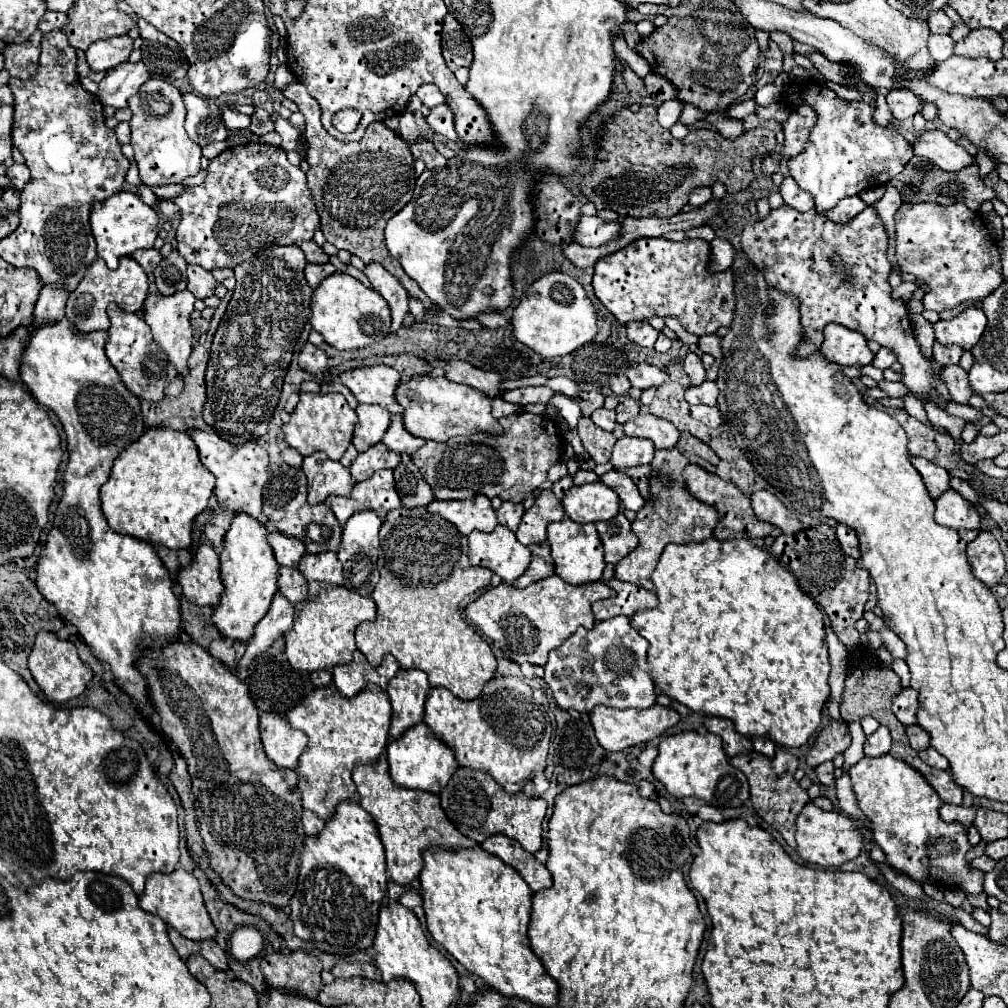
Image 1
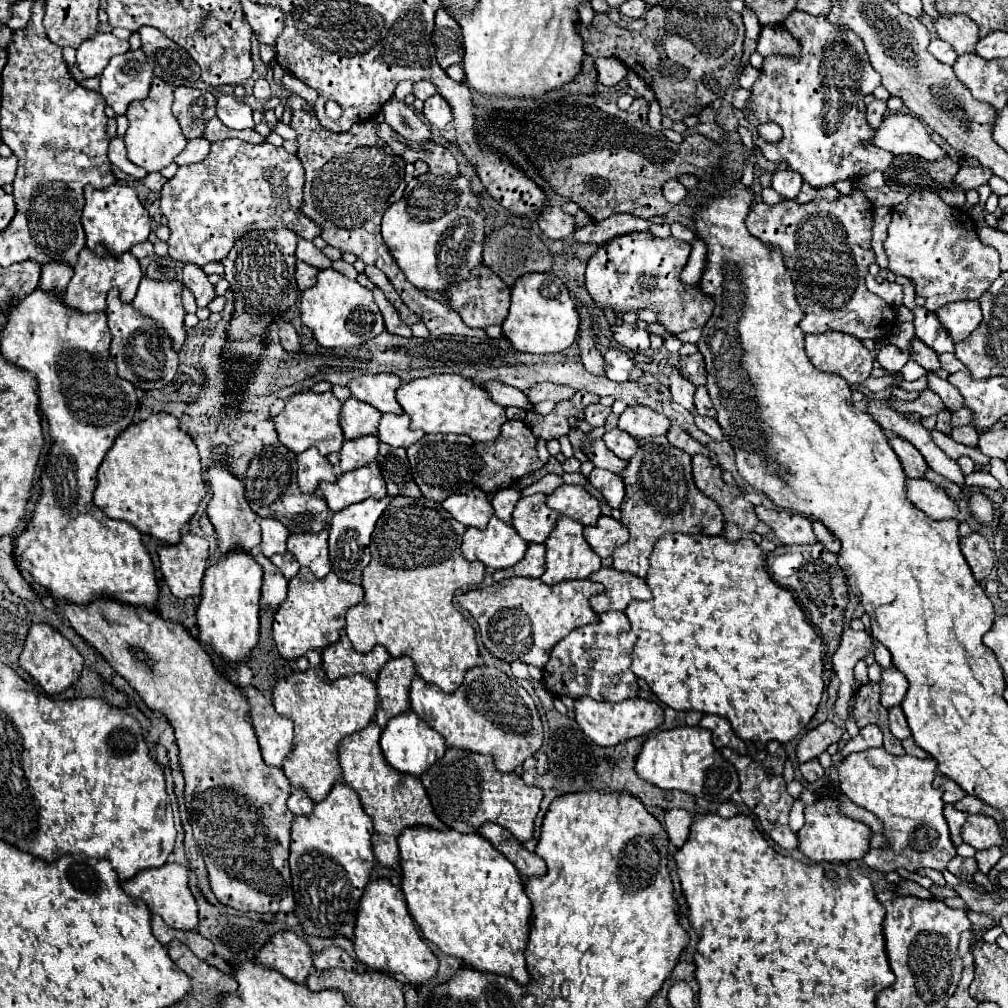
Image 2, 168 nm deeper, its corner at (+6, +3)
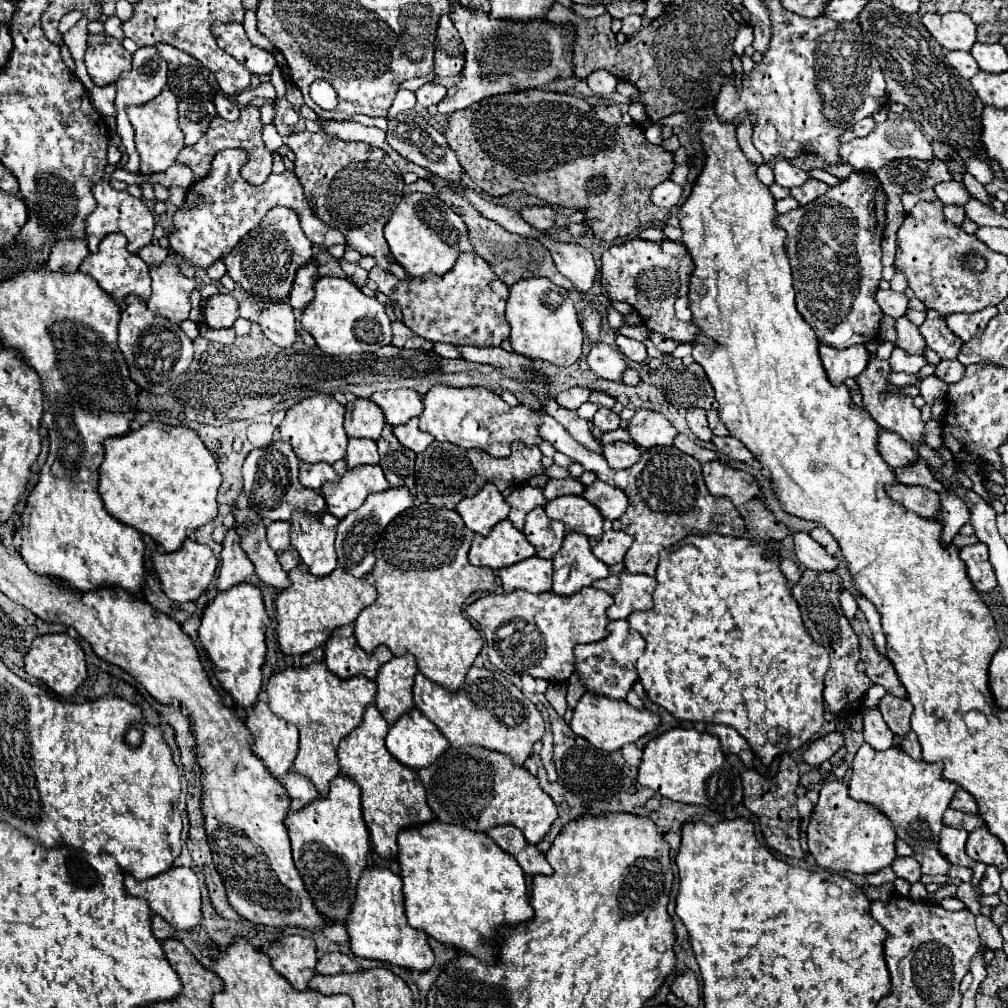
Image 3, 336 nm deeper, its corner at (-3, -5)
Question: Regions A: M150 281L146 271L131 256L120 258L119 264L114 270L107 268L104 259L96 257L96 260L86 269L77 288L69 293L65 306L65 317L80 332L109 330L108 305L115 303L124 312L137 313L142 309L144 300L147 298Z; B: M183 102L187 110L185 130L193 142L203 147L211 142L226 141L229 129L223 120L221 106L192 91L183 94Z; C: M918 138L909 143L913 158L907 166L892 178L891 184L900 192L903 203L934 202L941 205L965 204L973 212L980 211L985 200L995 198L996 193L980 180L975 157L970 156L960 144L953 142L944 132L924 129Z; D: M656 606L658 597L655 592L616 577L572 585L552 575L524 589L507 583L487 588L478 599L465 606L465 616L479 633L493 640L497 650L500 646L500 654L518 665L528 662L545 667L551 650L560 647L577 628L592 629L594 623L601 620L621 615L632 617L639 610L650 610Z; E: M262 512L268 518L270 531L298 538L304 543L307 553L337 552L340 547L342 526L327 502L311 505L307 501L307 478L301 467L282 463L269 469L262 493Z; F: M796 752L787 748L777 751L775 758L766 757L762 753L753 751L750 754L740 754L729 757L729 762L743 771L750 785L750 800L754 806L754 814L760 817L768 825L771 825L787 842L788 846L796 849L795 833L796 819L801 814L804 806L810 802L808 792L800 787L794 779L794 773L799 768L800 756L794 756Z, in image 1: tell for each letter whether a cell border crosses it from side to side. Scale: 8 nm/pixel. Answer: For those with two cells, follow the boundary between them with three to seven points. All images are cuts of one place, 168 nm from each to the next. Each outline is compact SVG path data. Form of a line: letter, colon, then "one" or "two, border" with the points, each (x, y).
A: one
B: one
C: two, border (913, 155), (925, 157), (946, 170), (956, 170), (974, 163)
D: two, border (603, 583), (611, 587), (614, 593), (611, 597), (598, 599), (590, 607), (595, 622)
E: one
F: one

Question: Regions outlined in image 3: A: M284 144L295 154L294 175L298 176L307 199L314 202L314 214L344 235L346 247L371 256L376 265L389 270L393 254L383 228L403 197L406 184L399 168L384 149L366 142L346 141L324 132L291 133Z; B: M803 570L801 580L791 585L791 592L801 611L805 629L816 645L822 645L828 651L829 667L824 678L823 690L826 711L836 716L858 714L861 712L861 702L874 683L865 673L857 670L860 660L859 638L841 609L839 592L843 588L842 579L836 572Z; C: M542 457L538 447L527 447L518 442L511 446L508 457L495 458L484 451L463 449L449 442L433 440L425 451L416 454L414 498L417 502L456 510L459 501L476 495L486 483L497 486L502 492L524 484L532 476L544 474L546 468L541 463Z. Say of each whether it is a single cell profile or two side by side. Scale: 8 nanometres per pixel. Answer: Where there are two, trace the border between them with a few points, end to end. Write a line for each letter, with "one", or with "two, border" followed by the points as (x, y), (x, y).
A: one
B: one
C: one

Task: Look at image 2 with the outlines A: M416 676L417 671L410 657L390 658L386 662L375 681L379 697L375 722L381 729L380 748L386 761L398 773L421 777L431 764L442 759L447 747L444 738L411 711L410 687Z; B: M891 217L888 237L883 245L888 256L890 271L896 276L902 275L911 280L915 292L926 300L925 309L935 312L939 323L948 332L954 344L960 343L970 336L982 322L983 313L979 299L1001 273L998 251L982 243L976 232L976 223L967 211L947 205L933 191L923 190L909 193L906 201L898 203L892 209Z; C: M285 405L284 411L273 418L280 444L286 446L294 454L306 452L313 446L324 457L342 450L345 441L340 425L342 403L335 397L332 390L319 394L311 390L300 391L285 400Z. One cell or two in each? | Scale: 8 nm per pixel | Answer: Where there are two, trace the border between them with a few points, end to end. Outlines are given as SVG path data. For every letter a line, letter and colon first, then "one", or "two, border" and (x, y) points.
A: two, border (410, 711), (407, 710), (394, 716), (383, 727), (383, 730)
B: two, border (978, 300), (969, 299), (948, 302), (935, 312)
C: one

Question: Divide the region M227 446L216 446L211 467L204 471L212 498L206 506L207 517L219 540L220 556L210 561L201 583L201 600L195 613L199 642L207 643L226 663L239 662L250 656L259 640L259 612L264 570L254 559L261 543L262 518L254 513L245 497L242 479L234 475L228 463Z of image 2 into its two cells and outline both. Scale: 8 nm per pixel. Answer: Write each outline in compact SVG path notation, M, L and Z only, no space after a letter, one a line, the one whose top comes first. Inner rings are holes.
M216 446L211 454L211 467L204 471L206 476L208 491L211 490L212 498L206 506L207 517L210 518L210 524L214 526L219 540L217 541L217 551L220 556L224 556L227 551L244 550L256 552L261 543L262 518L254 513L247 503L245 497L245 485L242 479L234 475L228 463L229 455L227 446Z
M244 550L227 551L210 561L201 583L201 600L195 613L199 642L207 643L226 663L239 662L250 656L259 640L259 612L264 570L254 559L254 553Z

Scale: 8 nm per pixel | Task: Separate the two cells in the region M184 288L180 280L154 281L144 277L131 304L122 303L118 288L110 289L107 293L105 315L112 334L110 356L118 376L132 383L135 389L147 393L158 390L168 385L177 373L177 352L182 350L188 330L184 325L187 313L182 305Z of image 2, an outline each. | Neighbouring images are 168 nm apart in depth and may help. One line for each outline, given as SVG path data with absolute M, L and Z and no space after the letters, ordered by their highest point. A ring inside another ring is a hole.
M144 277L131 303L140 315L154 320L165 331L175 352L182 350L188 330L184 325L187 313L182 305L184 288L180 280L154 281Z
M118 288L110 289L107 293L105 315L112 334L109 352L118 376L132 383L135 389L147 393L168 385L177 373L179 356L165 331L154 320L140 315L131 304L122 303Z

